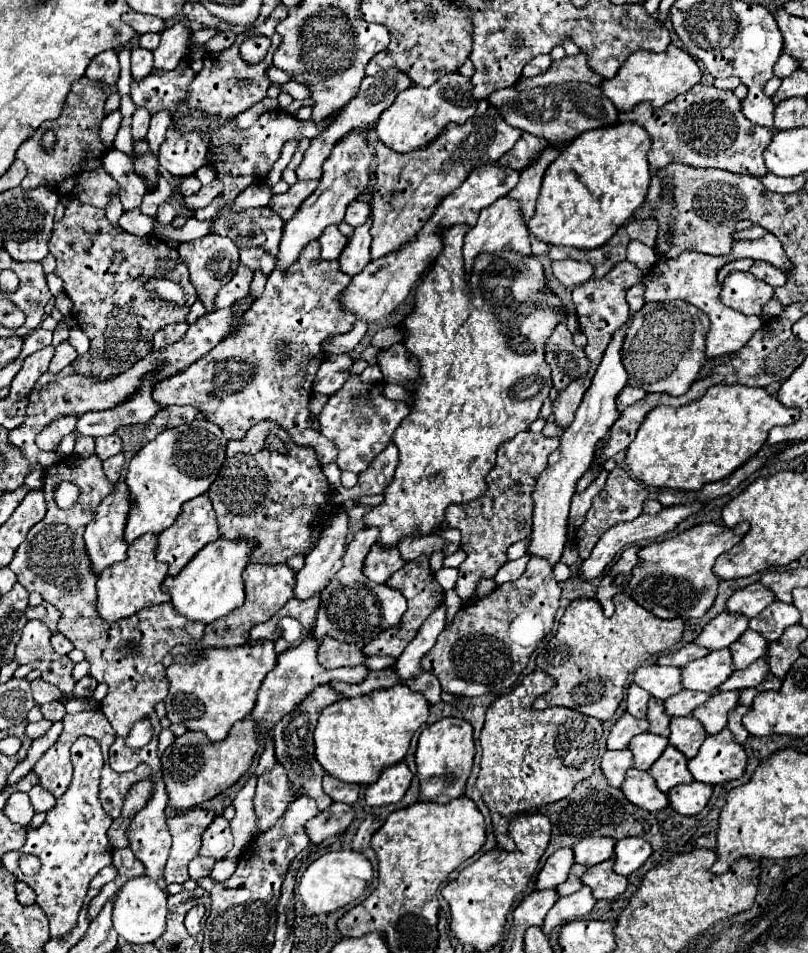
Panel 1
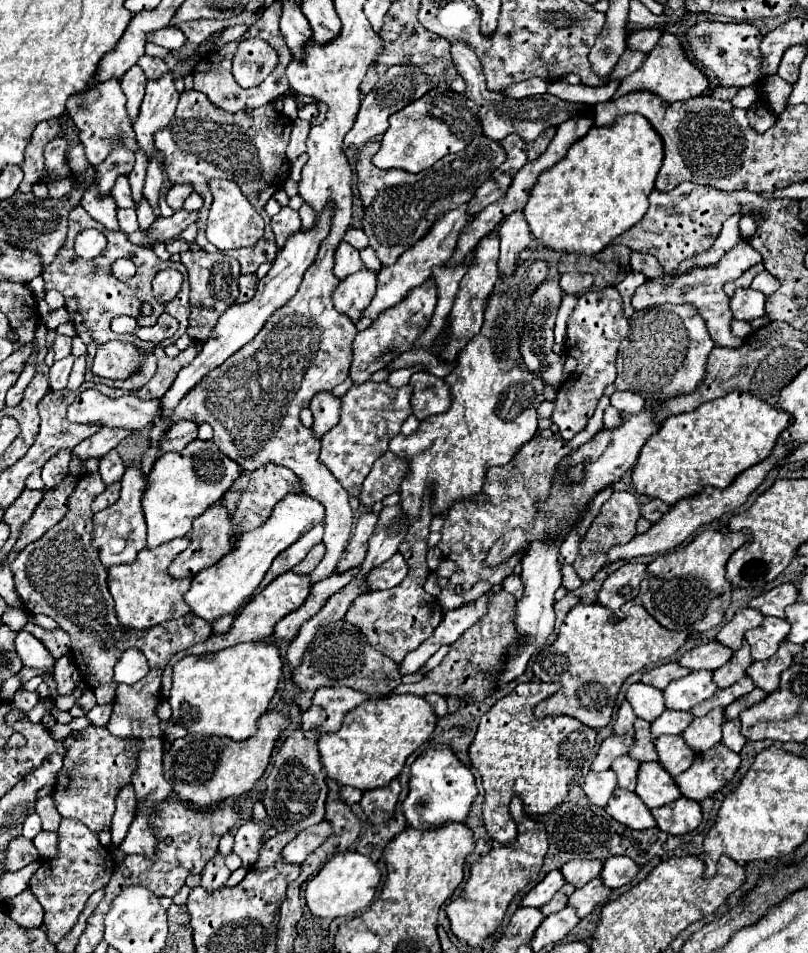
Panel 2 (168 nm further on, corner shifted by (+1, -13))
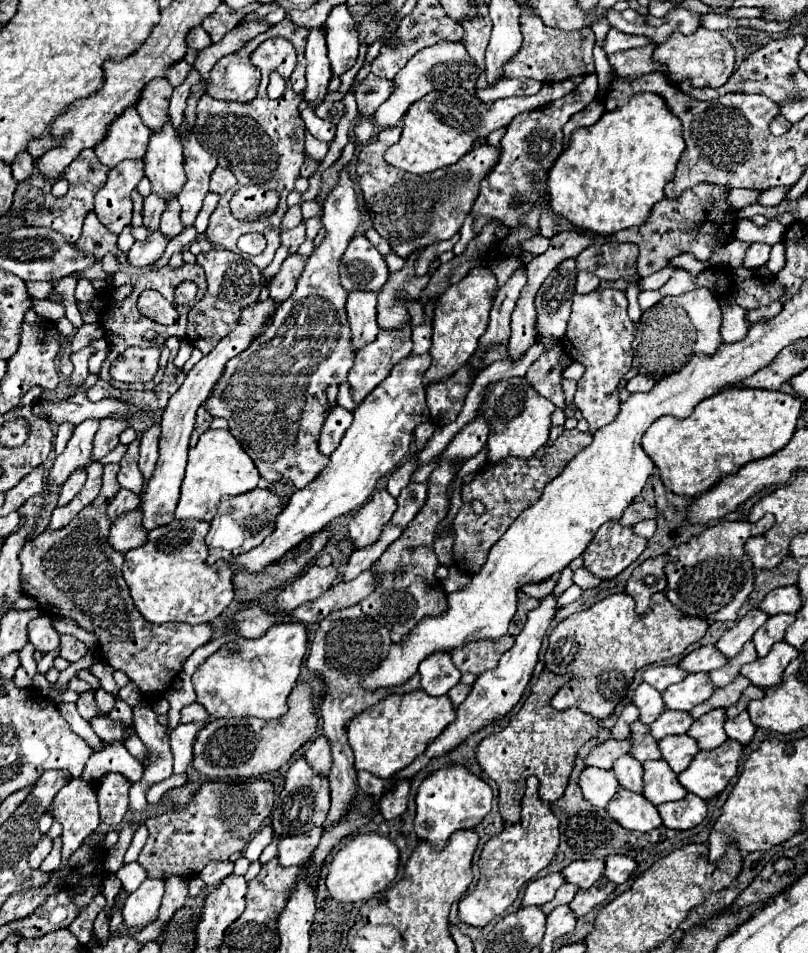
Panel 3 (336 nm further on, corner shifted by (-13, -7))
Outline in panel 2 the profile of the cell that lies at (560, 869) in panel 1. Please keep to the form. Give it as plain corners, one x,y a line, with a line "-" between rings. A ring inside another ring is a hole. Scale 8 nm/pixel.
554,870
550,874
546,874
546,878
542,882
538,882
522,900
520,906
534,906
540,908
544,904
548,904
552,900
552,896
560,890
560,886
564,884
564,876
560,874
560,870

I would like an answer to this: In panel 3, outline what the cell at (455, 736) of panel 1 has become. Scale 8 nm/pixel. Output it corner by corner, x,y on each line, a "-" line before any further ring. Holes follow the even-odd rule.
444,764
434,770
418,788
416,794
416,818
414,830
422,840
434,844
434,848
442,848
452,832
462,828
474,828
482,822
482,818
492,808
492,788
478,776
474,776
462,764

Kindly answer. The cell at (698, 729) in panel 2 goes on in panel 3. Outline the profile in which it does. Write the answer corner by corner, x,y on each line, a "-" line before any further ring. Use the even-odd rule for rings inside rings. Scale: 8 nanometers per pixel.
716,708
700,716
698,720
694,720
686,734
698,742
700,750
712,750
716,746
722,746
728,740
724,732
724,722
726,722
726,710

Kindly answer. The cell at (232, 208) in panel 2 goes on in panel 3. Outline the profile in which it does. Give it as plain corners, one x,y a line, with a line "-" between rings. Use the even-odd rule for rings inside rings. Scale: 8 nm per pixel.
216,168
210,176
210,190
216,192
216,194
224,194
226,188
234,188
236,186
236,176
226,170
226,168

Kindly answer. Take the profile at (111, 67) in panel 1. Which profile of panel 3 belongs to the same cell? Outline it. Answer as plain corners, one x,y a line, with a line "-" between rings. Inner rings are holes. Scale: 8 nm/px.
126,108
110,126
104,138
94,146
100,162
114,168
126,158
142,158
148,146
150,128
142,124
136,108

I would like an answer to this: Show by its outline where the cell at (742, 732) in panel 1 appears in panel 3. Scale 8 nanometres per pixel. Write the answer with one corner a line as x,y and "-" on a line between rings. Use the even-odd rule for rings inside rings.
744,710
744,712
740,712
736,718
732,718
732,720
726,720
726,724
724,724
724,730
726,730
728,738
732,738
732,740
738,740
740,744
748,744
748,742
752,740
754,732
756,732
756,726
752,724
752,720
750,720
748,712

